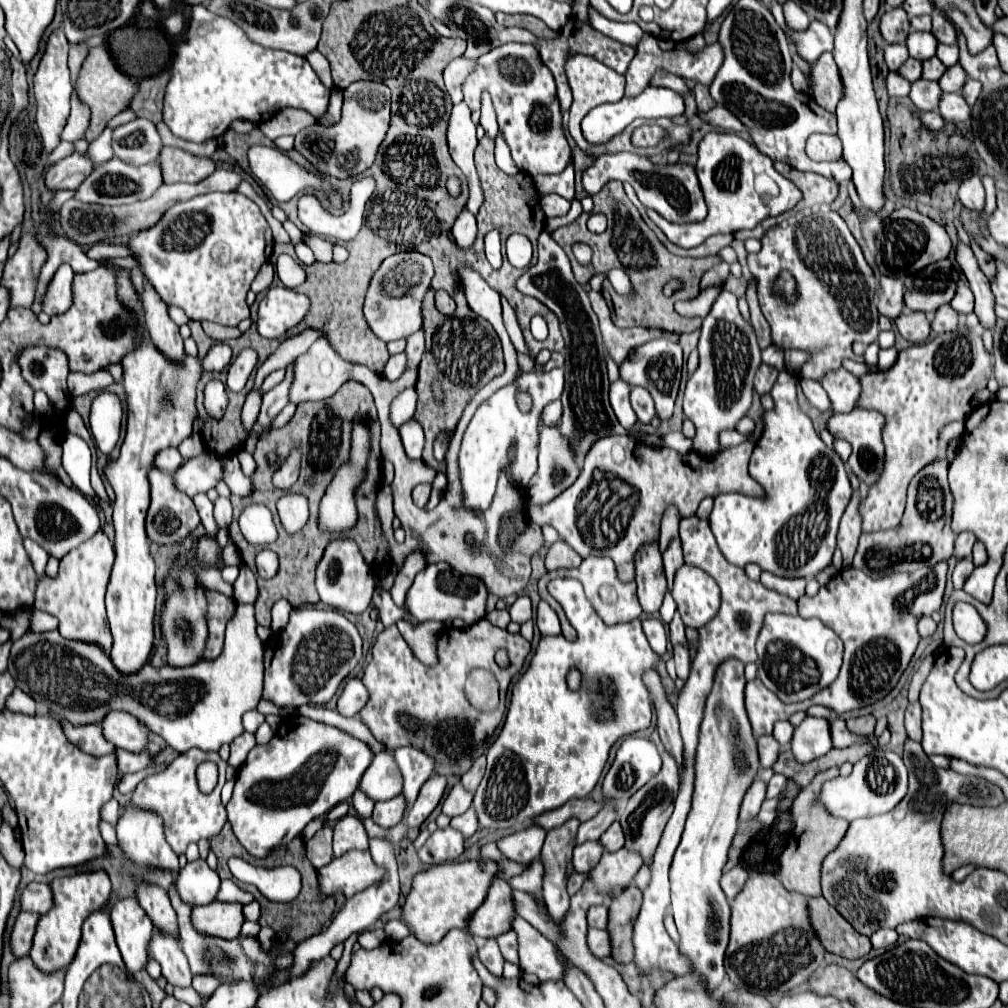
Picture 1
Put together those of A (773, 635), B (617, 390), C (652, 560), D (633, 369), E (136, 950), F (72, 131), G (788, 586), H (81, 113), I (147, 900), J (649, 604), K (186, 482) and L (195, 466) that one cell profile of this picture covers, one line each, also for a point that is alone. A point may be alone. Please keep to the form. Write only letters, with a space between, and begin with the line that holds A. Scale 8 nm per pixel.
A
B
C J
D
E
F H
G
I
K L

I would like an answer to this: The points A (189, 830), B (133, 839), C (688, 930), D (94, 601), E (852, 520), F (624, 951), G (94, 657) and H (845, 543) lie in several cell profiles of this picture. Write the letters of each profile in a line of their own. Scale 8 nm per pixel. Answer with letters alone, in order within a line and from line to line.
A
B
C
D
E H
F
G

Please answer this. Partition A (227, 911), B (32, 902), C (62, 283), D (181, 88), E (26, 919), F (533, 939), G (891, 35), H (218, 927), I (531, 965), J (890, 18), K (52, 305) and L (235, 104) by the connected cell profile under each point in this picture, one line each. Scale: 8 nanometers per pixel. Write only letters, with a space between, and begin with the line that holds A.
A H
B
C K
D L
E
F I
G J

